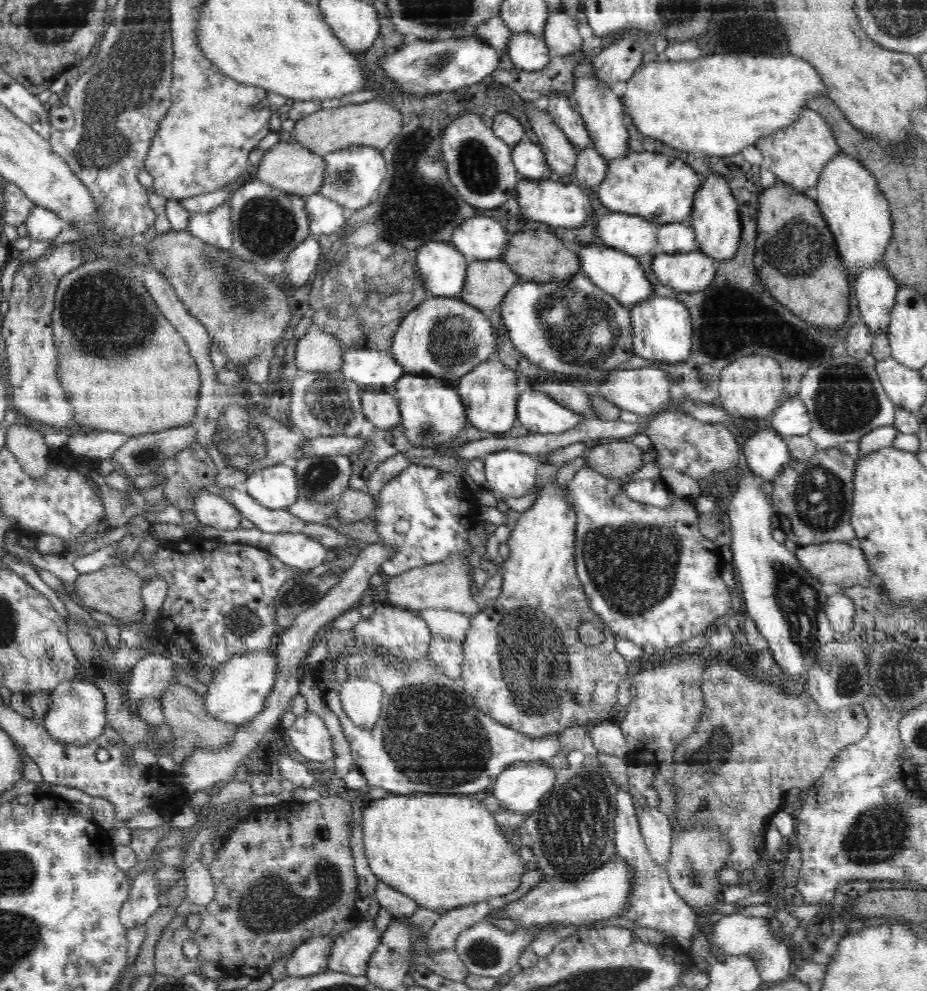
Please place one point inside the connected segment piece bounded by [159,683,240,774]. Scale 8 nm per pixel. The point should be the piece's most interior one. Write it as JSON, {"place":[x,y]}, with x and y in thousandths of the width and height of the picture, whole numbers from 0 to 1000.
{"place":[198,716]}

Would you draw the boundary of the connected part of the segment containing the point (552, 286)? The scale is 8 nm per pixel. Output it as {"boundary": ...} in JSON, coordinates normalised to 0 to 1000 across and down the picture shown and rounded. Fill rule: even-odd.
{"boundary":[[[628,273],[600,285],[570,285],[560,282],[559,287],[554,287],[544,299],[538,313],[557,352],[575,367],[605,379],[621,379],[635,372],[665,373],[671,365],[676,365],[685,358],[680,312],[645,291]]]}

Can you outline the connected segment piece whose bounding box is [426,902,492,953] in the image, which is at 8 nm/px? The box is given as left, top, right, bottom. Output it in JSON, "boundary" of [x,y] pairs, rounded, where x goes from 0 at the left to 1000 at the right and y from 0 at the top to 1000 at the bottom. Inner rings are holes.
{"boundary":[[[525,910],[509,911],[481,919],[460,942],[460,954],[466,960],[489,958],[492,946],[506,934],[522,929],[531,920]]]}

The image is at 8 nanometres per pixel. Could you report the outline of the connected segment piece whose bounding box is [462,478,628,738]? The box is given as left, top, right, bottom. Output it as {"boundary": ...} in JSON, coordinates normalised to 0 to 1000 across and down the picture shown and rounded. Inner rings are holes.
{"boundary":[[[597,482],[586,493],[581,494],[581,501],[577,508],[569,515],[561,518],[561,523],[556,531],[551,534],[551,540],[547,545],[547,550],[550,553],[550,561],[545,565],[540,573],[542,593],[539,602],[535,605],[533,612],[518,616],[517,620],[509,622],[508,634],[499,648],[499,668],[498,668],[498,685],[502,689],[502,698],[510,705],[511,711],[533,727],[548,732],[550,735],[571,743],[572,745],[587,745],[593,741],[602,741],[611,736],[621,733],[634,733],[638,735],[646,729],[654,726],[660,726],[658,716],[660,712],[667,709],[667,694],[669,686],[675,684],[677,678],[676,666],[670,660],[662,656],[662,648],[666,646],[650,646],[649,652],[631,651],[625,646],[624,636],[629,629],[641,629],[643,626],[639,620],[632,620],[630,614],[634,612],[634,604],[628,596],[628,589],[621,582],[621,559],[620,550],[620,535],[621,522],[618,511],[609,504],[607,499],[608,491],[600,491],[597,487]]]}

